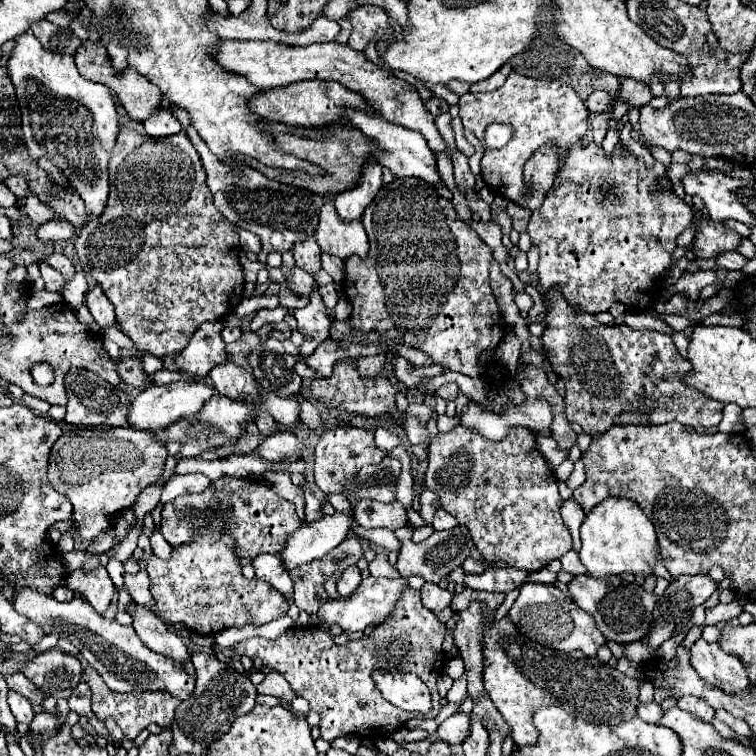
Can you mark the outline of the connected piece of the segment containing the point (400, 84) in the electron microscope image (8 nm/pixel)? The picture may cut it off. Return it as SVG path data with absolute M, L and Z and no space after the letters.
M223 41L221 47L217 47L215 59L227 71L249 77L249 81L261 89L273 89L309 79L337 81L349 87L351 91L363 95L371 103L371 107L387 121L419 131L435 153L449 155L449 145L439 135L435 127L435 117L425 109L417 89L411 83L397 79L389 69L375 65L363 53L353 51L349 45L339 45L333 41L333 43L313 43L307 47L289 47L271 41Z

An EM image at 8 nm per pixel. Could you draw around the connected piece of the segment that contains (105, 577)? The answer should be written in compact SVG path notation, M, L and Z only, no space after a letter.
M97 567L89 573L69 573L67 587L73 587L77 593L81 593L99 615L109 609L113 599L113 581L103 567Z

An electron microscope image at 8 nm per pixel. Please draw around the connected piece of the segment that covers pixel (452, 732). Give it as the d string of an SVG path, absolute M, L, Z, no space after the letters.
M455 713L449 719L445 719L439 729L437 737L449 745L457 745L465 741L465 735L469 735L469 715Z

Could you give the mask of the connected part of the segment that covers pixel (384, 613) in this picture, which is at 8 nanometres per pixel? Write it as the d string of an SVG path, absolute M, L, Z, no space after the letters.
M367 577L367 579L361 581L361 585L357 587L357 591L351 597L327 601L321 607L319 617L323 621L327 621L329 625L339 623L343 627L343 631L365 631L365 627L379 625L379 623L383 623L393 613L395 603L397 603L397 599L401 599L405 587L407 587L407 579L377 579L377 577Z

